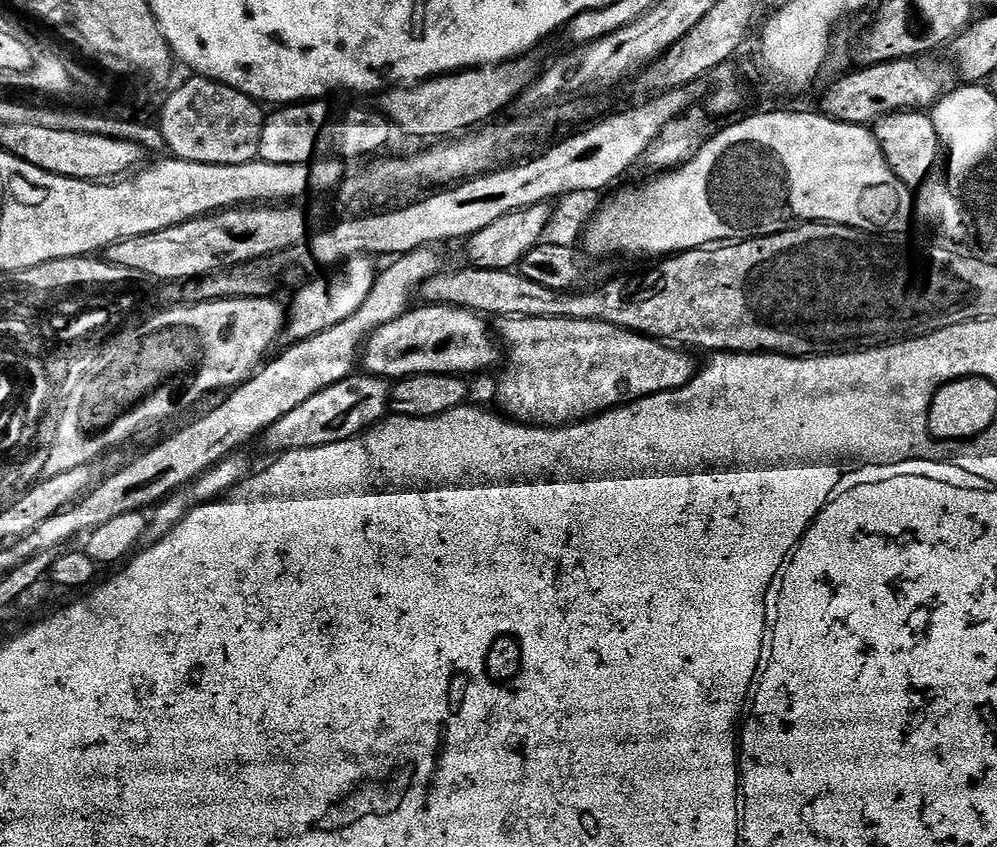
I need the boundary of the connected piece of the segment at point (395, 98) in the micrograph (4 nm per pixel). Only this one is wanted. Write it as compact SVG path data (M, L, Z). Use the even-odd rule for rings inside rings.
M521 58L519 60L507 60L505 64L491 64L489 68L470 68L463 72L454 72L447 76L434 76L430 80L424 80L421 84L415 86L401 86L399 88L393 88L391 90L385 91L383 93L382 99L384 99L384 108L382 107L383 115L387 116L396 126L404 133L404 131L409 132L412 136L440 136L436 138L452 138L455 132L460 132L463 128L472 128L475 124L480 124L483 120L488 120L491 118L495 112L500 112L504 107L511 105L515 101L517 96L521 96L523 92L527 90L532 85L533 80L536 79L538 75L538 68L536 69L536 64L532 61L532 58Z

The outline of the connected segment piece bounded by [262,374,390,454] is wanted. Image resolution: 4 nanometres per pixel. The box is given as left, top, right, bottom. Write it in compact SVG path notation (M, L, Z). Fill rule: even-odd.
M353 374L347 380L314 394L314 398L306 398L306 402L290 410L290 414L282 414L282 418L278 418L274 426L263 432L262 441L264 440L272 454L330 446L334 442L346 442L367 432L369 428L375 428L389 412L389 381L379 376Z

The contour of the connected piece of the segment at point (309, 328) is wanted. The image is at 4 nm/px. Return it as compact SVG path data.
M364 258L353 263L348 276L340 276L337 280L316 280L305 288L296 292L296 297L290 304L290 315L286 320L286 336L289 341L309 340L311 336L317 336L328 328L338 326L338 322L346 322L350 314L354 314L366 302L366 298L374 290L378 281L376 274L377 261L372 258Z

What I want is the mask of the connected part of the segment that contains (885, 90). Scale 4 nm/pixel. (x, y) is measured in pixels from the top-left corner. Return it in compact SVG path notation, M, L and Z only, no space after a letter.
M891 60L857 67L857 72L842 77L825 90L818 105L819 111L838 122L872 126L895 112L931 109L958 84L958 73L951 63L936 65L931 60Z

